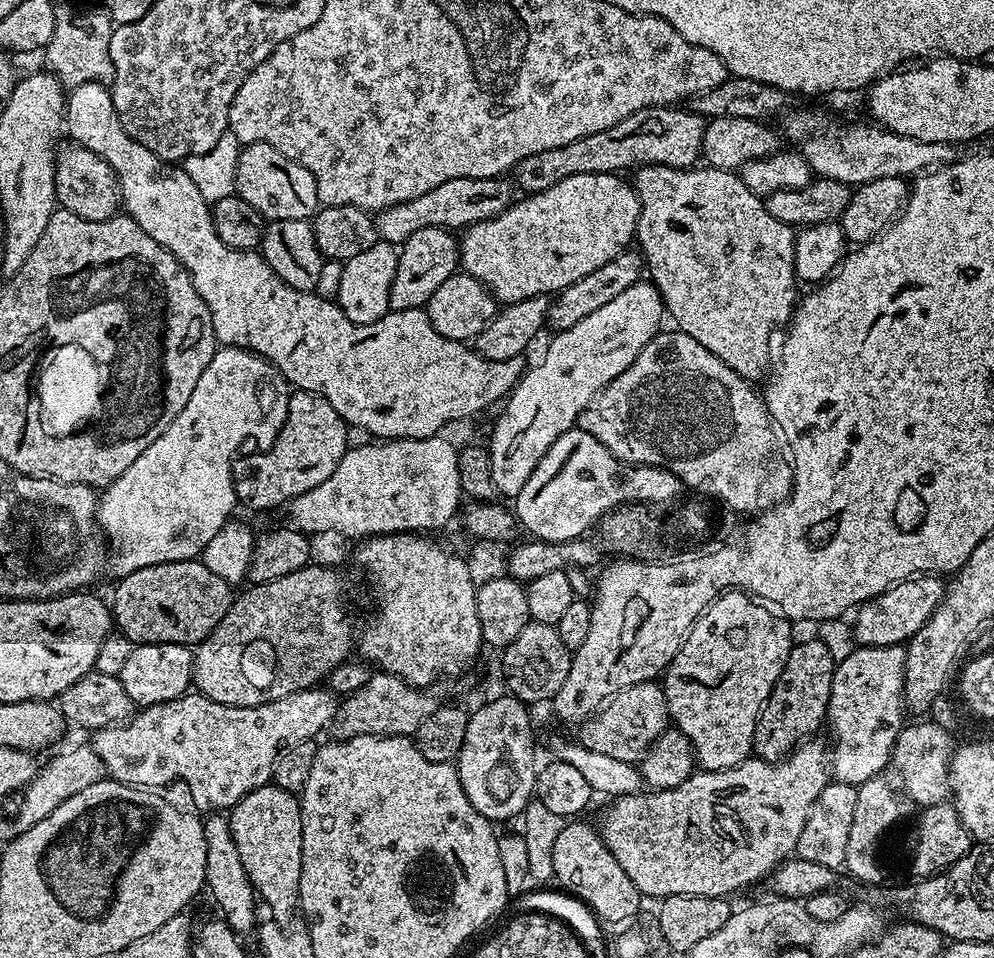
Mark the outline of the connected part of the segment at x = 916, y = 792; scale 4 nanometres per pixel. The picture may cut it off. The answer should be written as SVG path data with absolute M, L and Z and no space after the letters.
M931 722L911 724L900 729L894 742L890 768L891 771L896 771L895 783L899 791L913 805L920 804L921 809L928 808L932 804L943 804L950 796L948 770L954 751L954 743L952 744L951 738L948 737L951 736L949 729L939 728Z

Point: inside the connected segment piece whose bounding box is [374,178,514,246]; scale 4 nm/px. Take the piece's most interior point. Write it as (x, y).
(461, 202)

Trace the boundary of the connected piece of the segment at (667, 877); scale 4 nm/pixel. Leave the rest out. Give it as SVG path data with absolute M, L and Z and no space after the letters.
M809 738L804 743L799 744L785 760L769 762L767 760L758 760L749 758L736 768L727 768L726 770L714 770L705 772L703 770L693 771L682 786L673 788L661 788L659 790L641 790L630 794L629 796L617 796L611 801L612 804L604 812L604 817L598 820L598 831L600 837L606 842L610 854L618 858L618 866L626 870L630 882L638 889L641 897L656 896L663 898L673 896L674 894L702 894L703 896L723 896L731 897L731 892L736 892L739 888L744 888L747 884L756 884L760 879L767 877L769 873L780 867L785 860L789 859L795 853L798 846L798 837L802 834L802 826L806 826L806 818L810 814L810 806L814 806L814 798L822 794L822 790L830 783L830 752L820 738Z

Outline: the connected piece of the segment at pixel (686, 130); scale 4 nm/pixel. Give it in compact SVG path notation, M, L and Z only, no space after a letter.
M684 106L643 108L630 114L630 118L622 118L622 122L610 126L610 130L578 138L578 142L570 142L570 146L557 146L555 150L524 158L514 169L514 184L519 191L521 188L521 193L531 194L558 186L558 182L570 178L570 174L624 174L627 168L635 170L645 164L690 168L701 159L705 123L705 117Z

